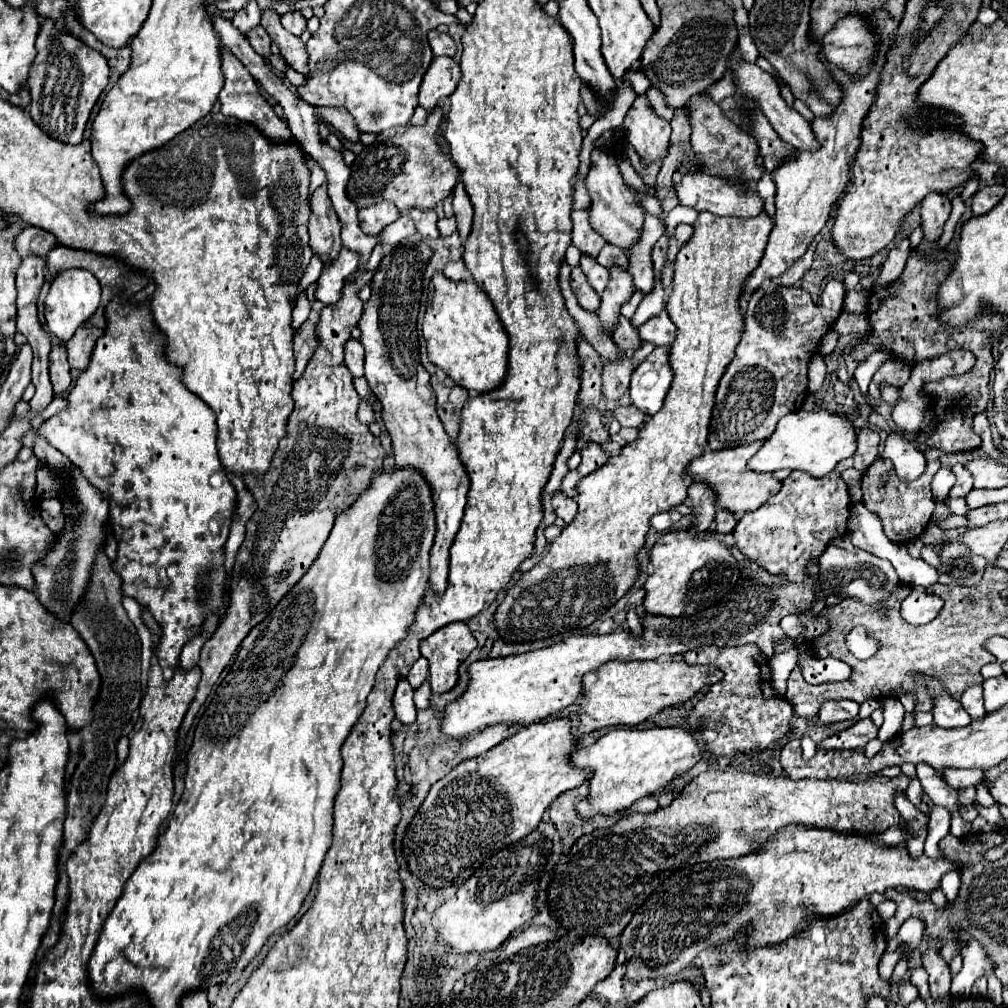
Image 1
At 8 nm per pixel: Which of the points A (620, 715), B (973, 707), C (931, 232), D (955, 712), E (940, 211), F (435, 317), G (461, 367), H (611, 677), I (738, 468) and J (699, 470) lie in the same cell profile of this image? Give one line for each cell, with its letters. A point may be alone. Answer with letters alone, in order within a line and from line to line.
A H
B
C E
D
F G
I J

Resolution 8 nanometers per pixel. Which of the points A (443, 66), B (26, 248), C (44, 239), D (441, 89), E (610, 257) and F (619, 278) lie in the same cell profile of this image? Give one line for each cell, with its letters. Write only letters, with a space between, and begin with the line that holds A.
A D
B C
E
F

